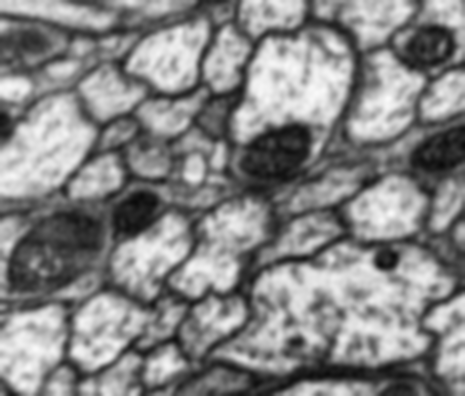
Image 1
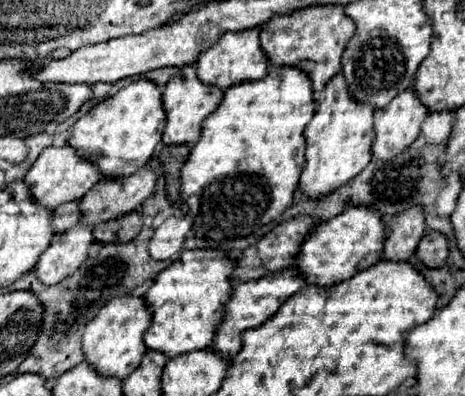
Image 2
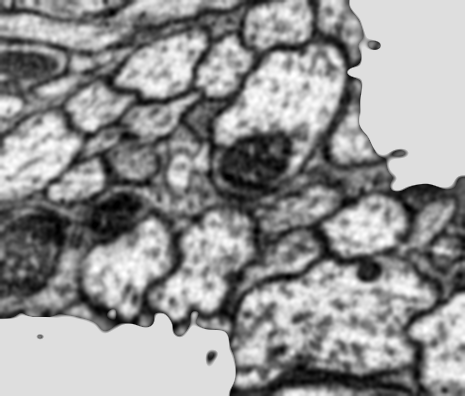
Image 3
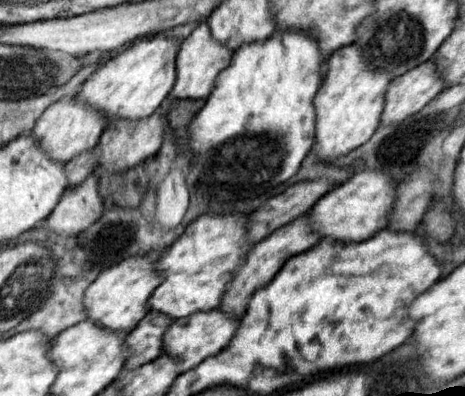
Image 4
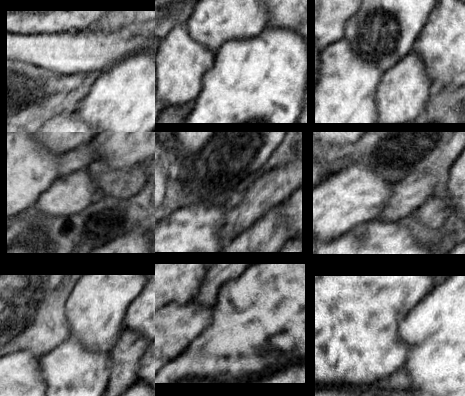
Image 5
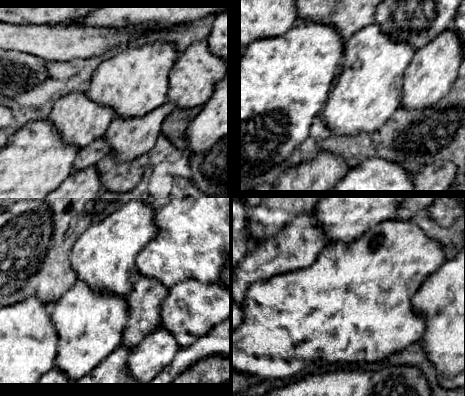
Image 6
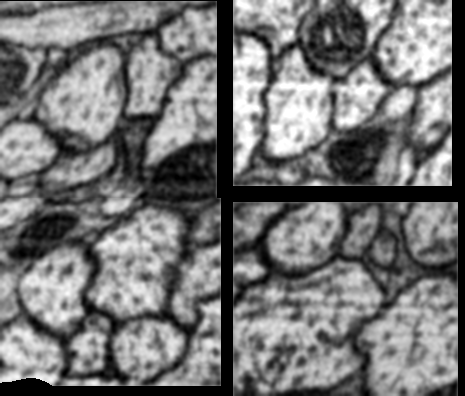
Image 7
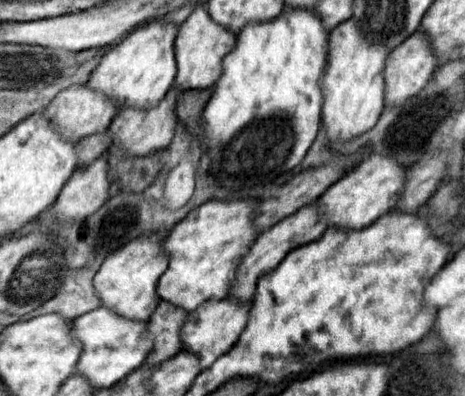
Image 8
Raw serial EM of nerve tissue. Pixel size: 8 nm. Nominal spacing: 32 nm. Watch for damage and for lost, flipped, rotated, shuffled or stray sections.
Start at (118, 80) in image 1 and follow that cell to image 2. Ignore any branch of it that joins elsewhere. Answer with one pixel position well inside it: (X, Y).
(58, 177)

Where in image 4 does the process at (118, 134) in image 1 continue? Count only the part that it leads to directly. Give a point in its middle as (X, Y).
(81, 168)

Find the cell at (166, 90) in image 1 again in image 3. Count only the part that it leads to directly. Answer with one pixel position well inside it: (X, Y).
(162, 70)

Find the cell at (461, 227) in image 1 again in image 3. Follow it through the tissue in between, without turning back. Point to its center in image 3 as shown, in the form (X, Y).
(444, 251)

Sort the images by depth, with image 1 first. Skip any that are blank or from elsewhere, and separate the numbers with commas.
1, 3, 6, 5, 8, 4, 7, 2

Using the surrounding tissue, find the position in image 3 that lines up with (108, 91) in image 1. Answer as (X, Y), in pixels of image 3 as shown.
(101, 101)

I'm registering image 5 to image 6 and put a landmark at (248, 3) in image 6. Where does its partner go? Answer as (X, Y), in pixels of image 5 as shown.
(219, 1)

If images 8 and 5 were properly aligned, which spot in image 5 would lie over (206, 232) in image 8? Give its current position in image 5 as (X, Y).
(175, 240)

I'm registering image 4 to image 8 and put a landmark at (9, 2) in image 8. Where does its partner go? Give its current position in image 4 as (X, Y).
(4, 3)

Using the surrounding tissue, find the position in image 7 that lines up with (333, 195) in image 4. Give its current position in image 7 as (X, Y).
(292, 216)

